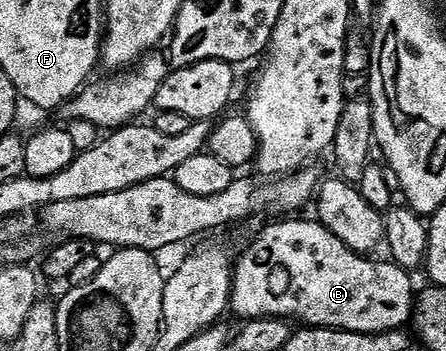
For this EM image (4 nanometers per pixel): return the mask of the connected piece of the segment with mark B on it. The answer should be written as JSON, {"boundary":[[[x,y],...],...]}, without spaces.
{"boundary":[[[276,220],[273,226],[268,226],[248,246],[248,251],[241,258],[237,257],[234,262],[234,273],[232,276],[232,300],[230,303],[231,313],[236,313],[240,320],[251,320],[253,318],[278,318],[291,320],[305,327],[326,326],[330,330],[353,330],[354,332],[366,332],[367,334],[384,334],[387,330],[398,330],[407,327],[414,318],[414,289],[412,290],[413,275],[403,270],[391,260],[385,262],[371,262],[368,256],[361,256],[344,246],[338,236],[334,236],[319,221],[292,222],[296,220]]]}

